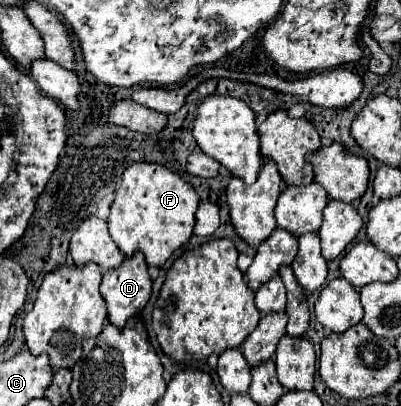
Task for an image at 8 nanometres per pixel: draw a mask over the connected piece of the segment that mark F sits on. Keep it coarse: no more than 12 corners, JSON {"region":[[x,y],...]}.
{"region":[[134,162],[108,218],[124,256],[164,262],[190,240],[198,192]]}

